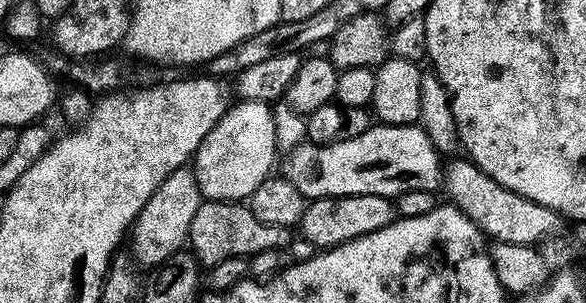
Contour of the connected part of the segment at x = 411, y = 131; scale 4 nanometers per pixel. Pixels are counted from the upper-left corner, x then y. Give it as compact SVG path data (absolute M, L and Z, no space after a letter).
M371 125L359 137L351 137L347 141L338 143L311 143L301 141L301 144L279 163L280 174L299 193L303 193L306 200L314 199L334 199L340 195L383 195L386 197L396 197L423 189L424 191L436 192L443 183L443 159L437 153L427 133L420 125L410 125L408 127L390 127L388 125Z

